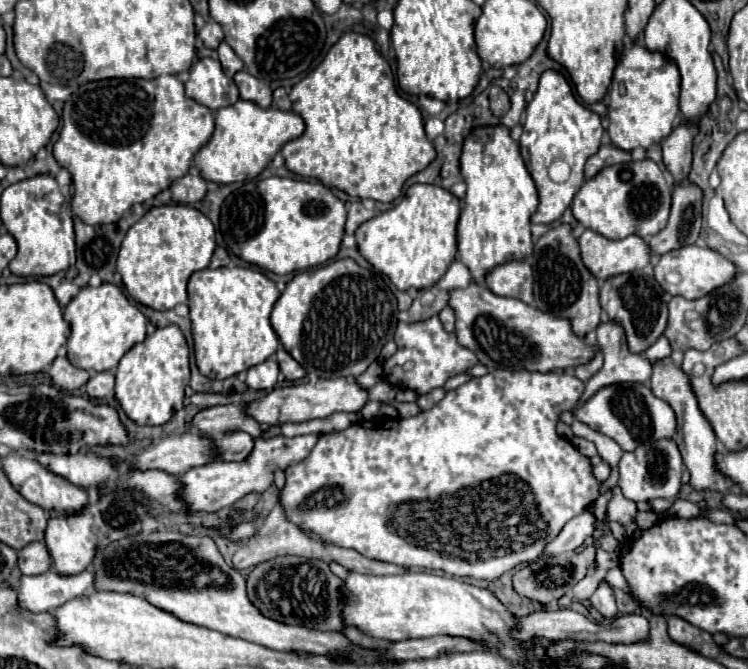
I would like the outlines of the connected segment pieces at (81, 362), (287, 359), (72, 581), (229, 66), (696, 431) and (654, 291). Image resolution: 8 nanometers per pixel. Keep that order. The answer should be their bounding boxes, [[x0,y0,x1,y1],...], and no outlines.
[[64,283,146,371],[276,347,306,381],[16,571,94,613],[216,41,244,77],[650,357,732,493],[600,263,668,353]]

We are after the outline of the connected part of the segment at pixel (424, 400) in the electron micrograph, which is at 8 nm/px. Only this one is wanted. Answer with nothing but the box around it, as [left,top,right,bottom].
[416,387,446,411]

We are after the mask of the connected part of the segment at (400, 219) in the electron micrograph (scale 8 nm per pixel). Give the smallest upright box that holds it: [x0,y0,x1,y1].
[356,185,460,291]

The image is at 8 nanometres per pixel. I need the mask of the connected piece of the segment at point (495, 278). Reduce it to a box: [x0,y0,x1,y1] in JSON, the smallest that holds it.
[484,259,534,303]

